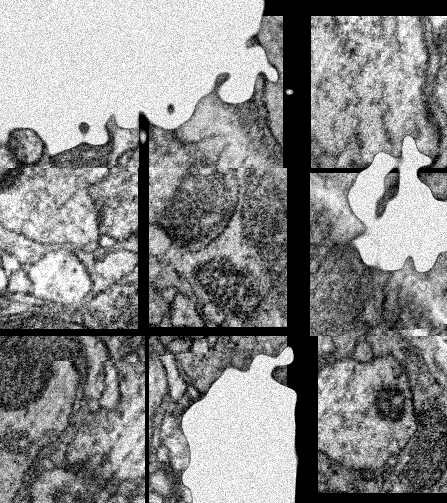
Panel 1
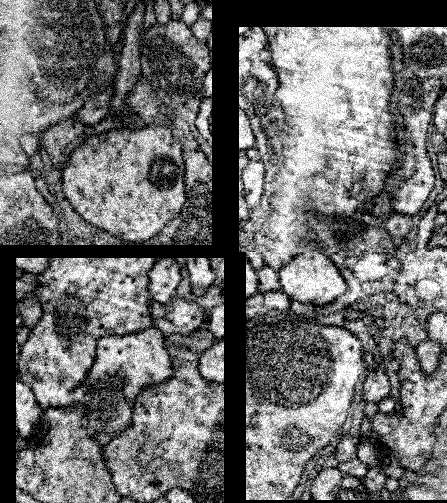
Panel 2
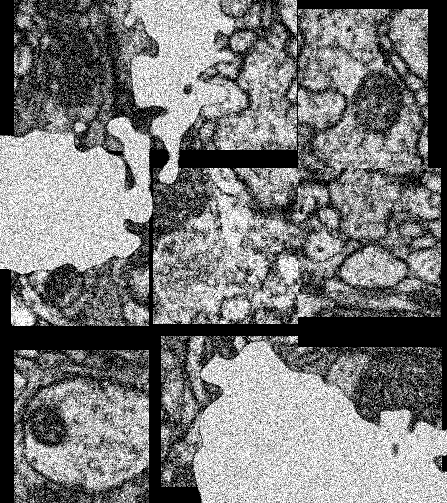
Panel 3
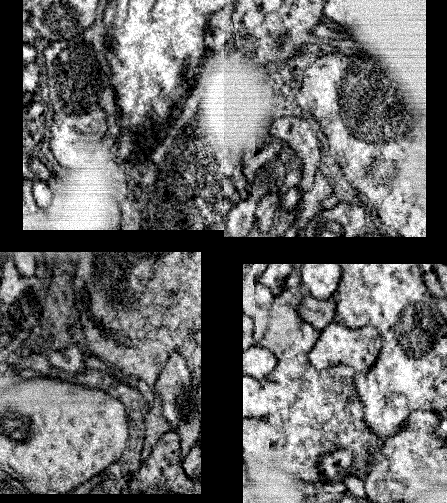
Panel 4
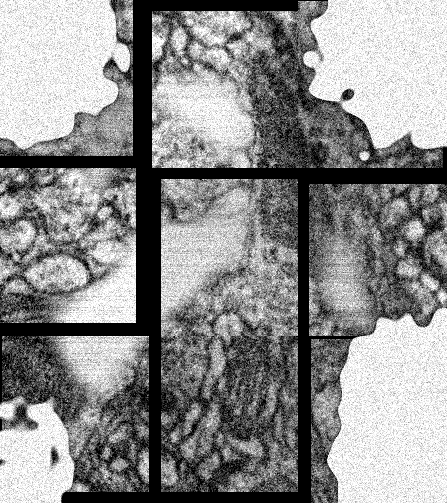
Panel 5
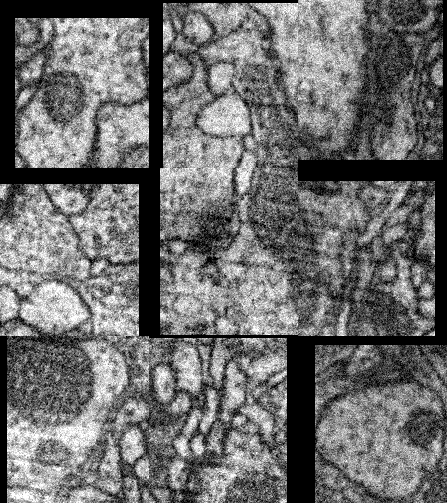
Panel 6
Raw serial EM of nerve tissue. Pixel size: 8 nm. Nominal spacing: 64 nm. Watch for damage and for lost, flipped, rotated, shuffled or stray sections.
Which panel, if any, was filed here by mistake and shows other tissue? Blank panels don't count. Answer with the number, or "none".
none

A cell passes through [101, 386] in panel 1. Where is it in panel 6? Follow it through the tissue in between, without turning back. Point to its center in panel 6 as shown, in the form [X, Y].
[132, 410]

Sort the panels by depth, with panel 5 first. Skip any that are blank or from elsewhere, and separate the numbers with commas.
5, 3, 4, 6, 2, 1

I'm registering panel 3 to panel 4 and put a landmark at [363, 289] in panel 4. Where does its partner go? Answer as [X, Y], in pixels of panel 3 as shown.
[325, 55]

